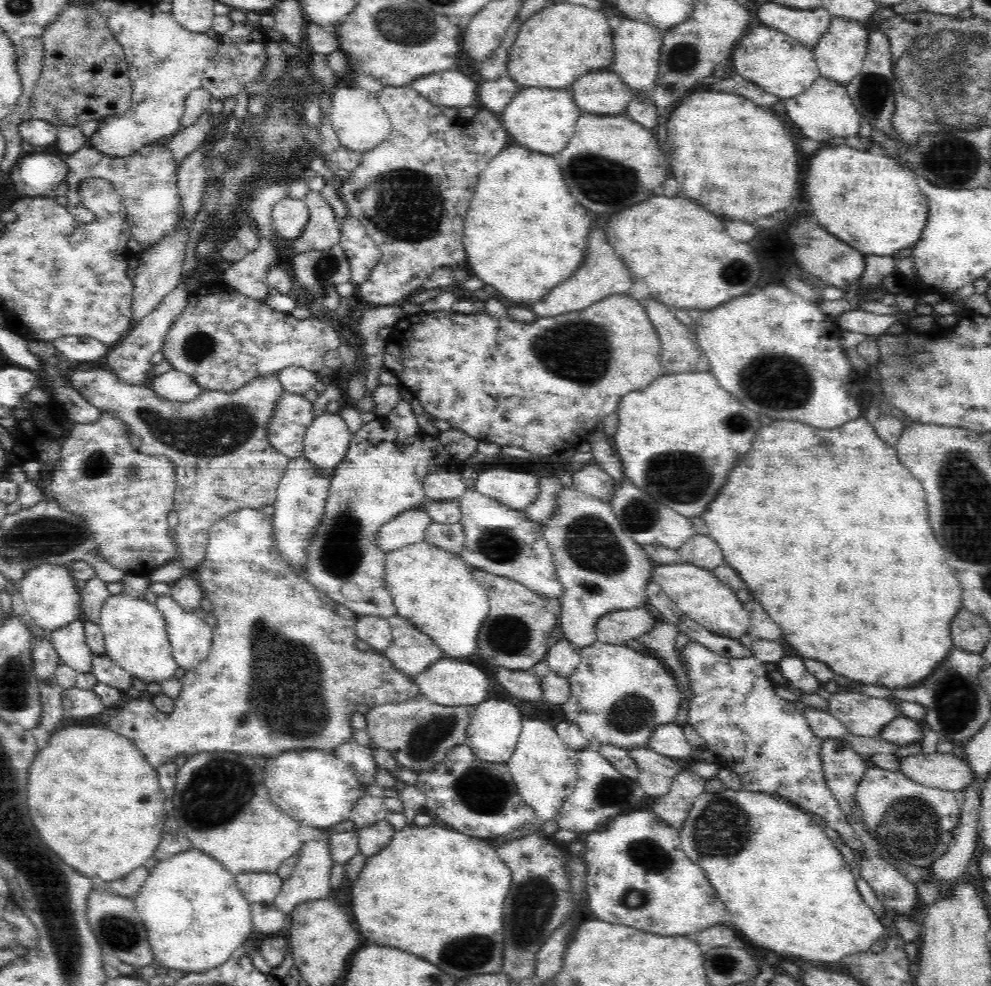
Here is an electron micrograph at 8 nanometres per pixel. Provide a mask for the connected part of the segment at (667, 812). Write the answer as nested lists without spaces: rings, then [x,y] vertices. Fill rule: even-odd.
[[[682,769],[672,781],[668,794],[654,797],[651,808],[668,826],[682,830],[694,801],[706,790],[706,779],[690,769]]]

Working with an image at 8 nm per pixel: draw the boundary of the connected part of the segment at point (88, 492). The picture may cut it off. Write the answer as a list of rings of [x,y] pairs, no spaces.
[[[102,413],[97,422],[75,423],[61,442],[61,454],[54,466],[48,490],[64,510],[84,519],[96,542],[96,553],[127,573],[148,577],[179,552],[168,525],[168,512],[175,505],[175,470],[166,457],[142,455],[130,444],[130,429],[114,415]]]

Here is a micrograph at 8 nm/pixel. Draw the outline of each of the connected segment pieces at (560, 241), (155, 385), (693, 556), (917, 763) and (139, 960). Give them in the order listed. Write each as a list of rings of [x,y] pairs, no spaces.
[[[514,144],[490,160],[486,176],[476,184],[476,192],[464,218],[466,262],[472,266],[472,272],[480,276],[480,280],[500,290],[506,298],[533,303],[546,296],[548,290],[562,280],[568,280],[580,268],[588,250],[590,224],[592,218],[588,210],[570,196],[554,156],[544,156]]]
[[[174,370],[150,380],[149,386],[158,397],[171,402],[188,403],[197,400],[204,390],[196,384],[193,376]]]
[[[696,534],[677,548],[681,560],[712,571],[724,564],[720,546],[708,535]]]
[[[916,753],[901,757],[897,771],[918,784],[940,790],[962,790],[975,781],[967,760],[953,753]]]
[[[94,889],[88,898],[87,921],[101,950],[104,950],[106,954],[114,954],[118,960],[131,964],[136,969],[152,964],[154,953],[147,940],[146,928],[138,916],[132,898],[110,892],[98,892]]]

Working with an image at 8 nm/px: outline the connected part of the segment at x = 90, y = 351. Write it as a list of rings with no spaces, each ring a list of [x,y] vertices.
[[[68,335],[51,340],[57,355],[62,354],[66,361],[91,362],[98,361],[111,348],[89,336]]]

